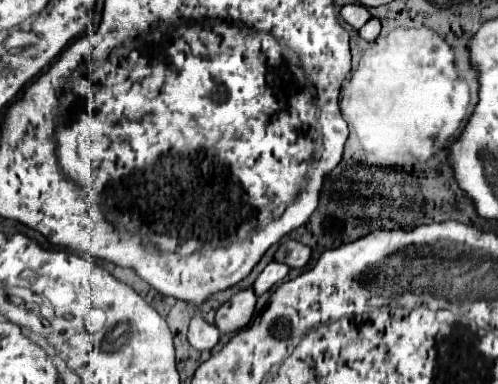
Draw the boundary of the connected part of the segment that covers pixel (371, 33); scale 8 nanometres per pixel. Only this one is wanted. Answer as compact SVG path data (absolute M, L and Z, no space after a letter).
M370 18L362 28L360 28L360 36L364 40L374 40L380 34L380 22L376 18Z

